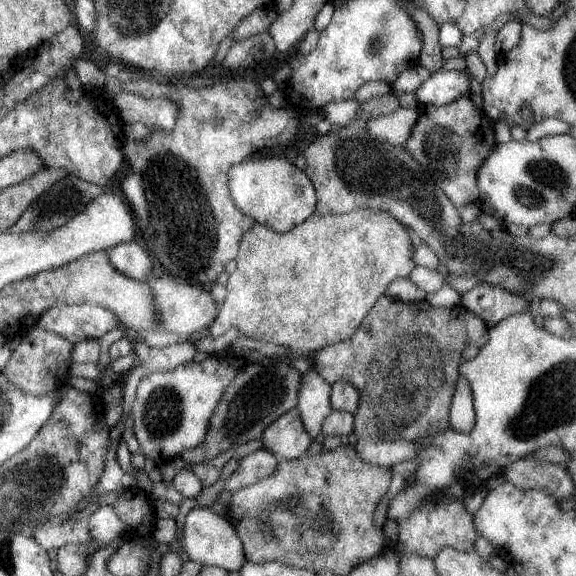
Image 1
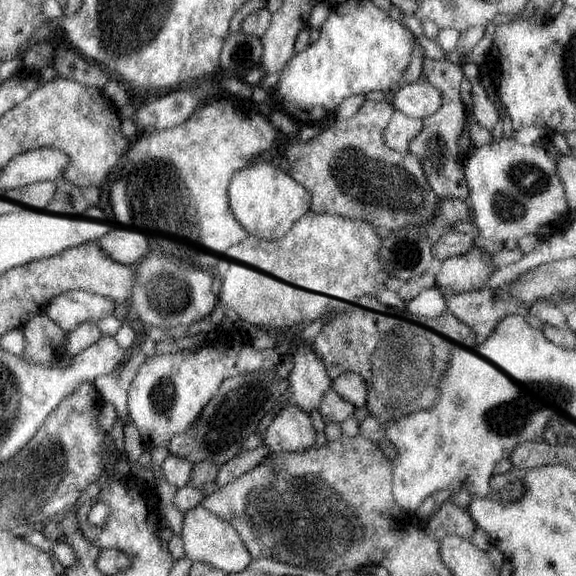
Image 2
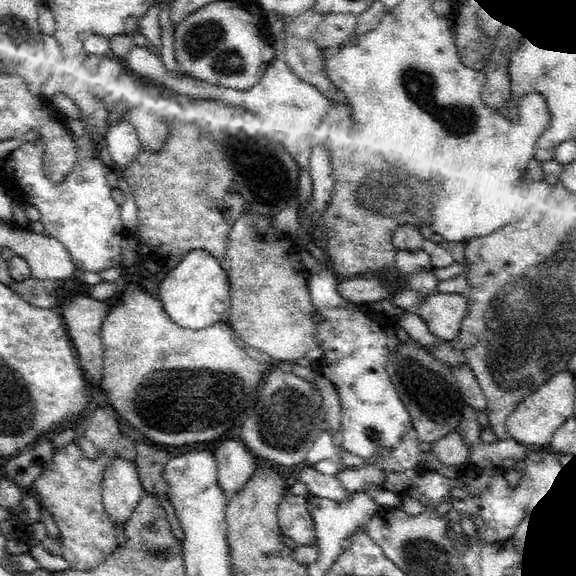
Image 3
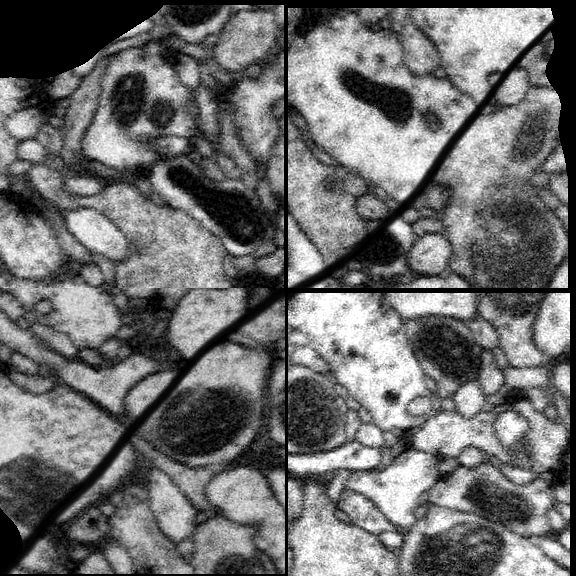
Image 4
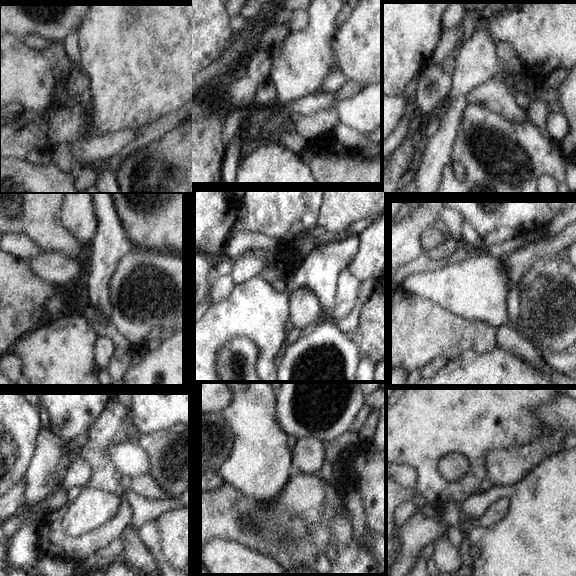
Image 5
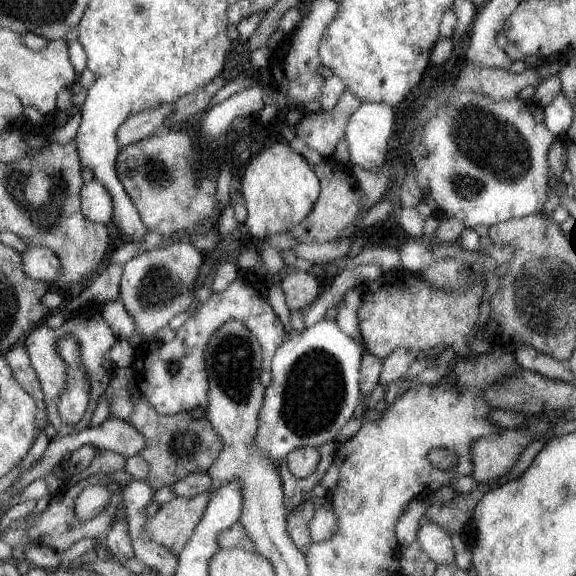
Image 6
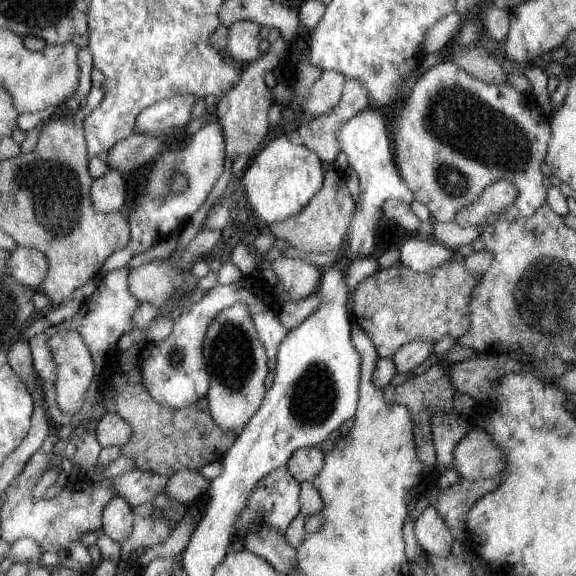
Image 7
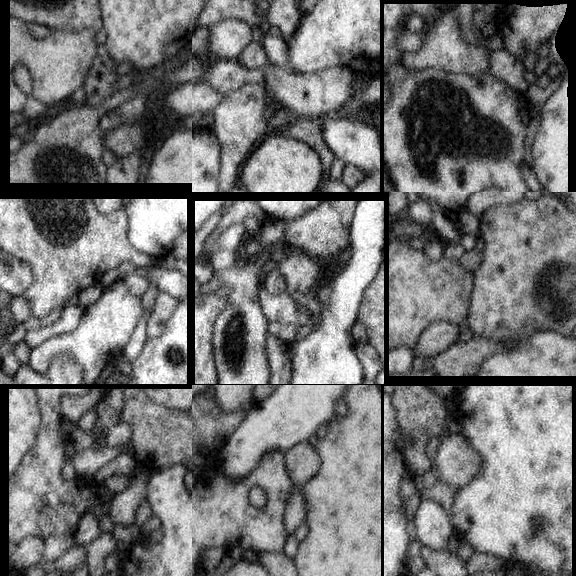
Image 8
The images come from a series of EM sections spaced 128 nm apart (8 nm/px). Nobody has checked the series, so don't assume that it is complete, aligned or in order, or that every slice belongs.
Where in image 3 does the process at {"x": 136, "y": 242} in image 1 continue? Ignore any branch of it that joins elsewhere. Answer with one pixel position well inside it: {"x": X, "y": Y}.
{"x": 236, "y": 463}

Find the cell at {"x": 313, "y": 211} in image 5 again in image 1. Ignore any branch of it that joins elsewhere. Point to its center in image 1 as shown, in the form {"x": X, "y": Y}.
{"x": 269, "y": 190}

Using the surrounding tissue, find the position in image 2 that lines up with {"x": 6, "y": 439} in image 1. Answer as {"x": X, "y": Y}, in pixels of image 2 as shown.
{"x": 10, "y": 430}

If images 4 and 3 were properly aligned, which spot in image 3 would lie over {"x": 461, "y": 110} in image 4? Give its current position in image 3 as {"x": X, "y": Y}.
{"x": 510, "y": 160}

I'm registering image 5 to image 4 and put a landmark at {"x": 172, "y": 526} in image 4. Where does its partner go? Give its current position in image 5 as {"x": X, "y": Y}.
{"x": 61, "y": 150}

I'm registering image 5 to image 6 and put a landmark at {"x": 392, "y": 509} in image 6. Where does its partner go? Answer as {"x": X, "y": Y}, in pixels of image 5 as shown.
{"x": 395, "y": 515}

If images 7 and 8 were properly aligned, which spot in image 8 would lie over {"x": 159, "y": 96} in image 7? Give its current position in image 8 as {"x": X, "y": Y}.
{"x": 168, "y": 87}

